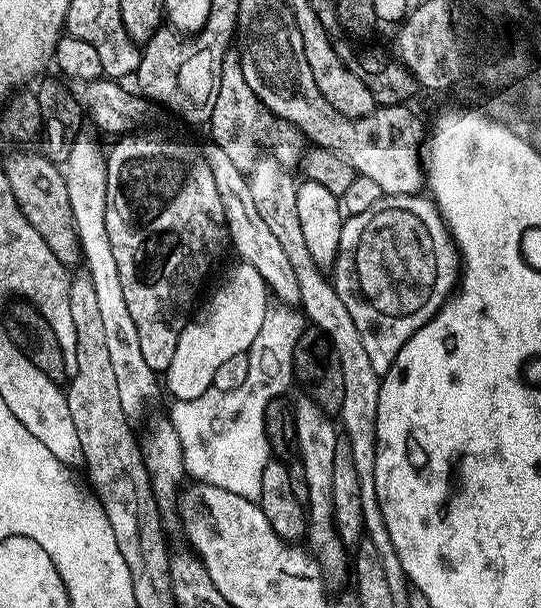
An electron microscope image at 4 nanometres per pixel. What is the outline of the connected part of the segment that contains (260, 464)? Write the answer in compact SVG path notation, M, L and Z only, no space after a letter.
M292 305L269 306L266 321L262 321L262 329L258 329L258 337L254 337L247 352L249 373L238 389L230 389L229 392L211 390L202 393L202 397L178 399L171 404L170 422L178 433L178 441L182 443L184 469L195 482L226 489L229 493L238 493L238 497L259 500L262 493L262 469L266 469L270 458L268 441L264 434L264 414L270 401L289 394L288 386L294 383L294 349L306 330L305 316L296 310Z

